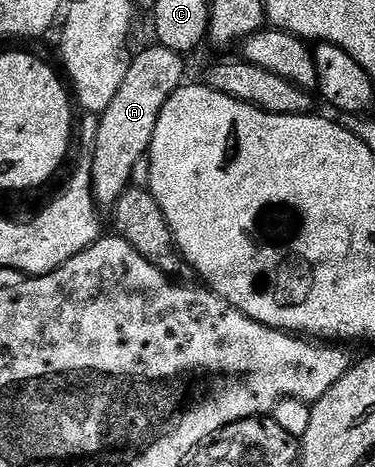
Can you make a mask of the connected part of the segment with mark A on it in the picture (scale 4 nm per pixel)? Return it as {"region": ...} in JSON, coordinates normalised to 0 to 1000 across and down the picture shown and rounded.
{"region":[[[421,94],[400,96],[387,101],[373,116],[368,109],[352,122],[344,154],[333,154],[333,171],[323,171],[323,188],[312,188],[312,206],[301,206],[301,214],[283,218],[272,229],[275,246],[259,253],[248,298],[253,315],[245,317],[243,340],[237,340],[243,400],[256,441],[285,454],[304,452],[312,428],[323,428],[328,413],[352,396],[355,360],[365,360],[371,343],[395,336],[408,308],[408,283],[419,283],[419,248],[429,248],[429,231],[440,231],[451,206],[461,206],[461,197],[472,197],[493,176],[488,167],[491,118]]]}

